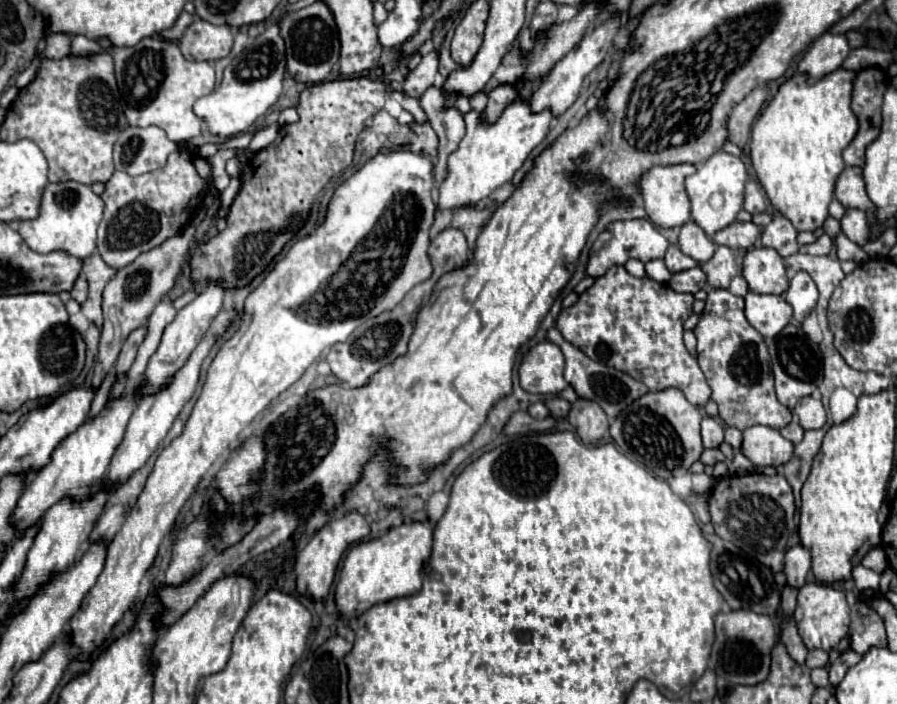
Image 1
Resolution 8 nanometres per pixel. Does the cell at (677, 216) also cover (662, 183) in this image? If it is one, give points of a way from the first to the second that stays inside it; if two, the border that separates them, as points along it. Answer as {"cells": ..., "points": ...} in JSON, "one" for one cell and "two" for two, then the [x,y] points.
{"cells":"one","points":[[665,199]]}

